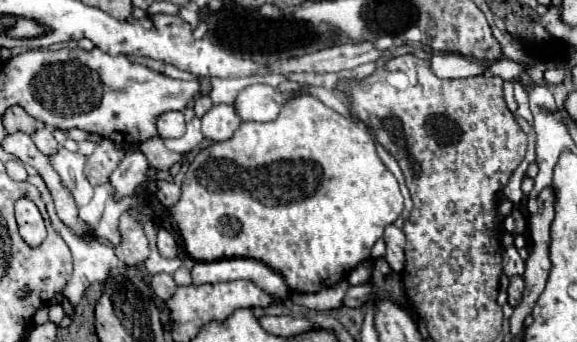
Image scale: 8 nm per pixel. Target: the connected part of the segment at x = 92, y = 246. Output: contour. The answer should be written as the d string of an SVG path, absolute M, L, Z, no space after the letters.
M29 176L27 180L29 180L33 186L37 186L37 188L39 188L39 192L41 192L41 196L43 196L45 204L47 204L47 212L49 212L49 218L51 218L53 228L55 228L55 230L57 230L57 234L59 234L59 236L67 242L67 246L71 248L71 254L73 254L73 278L71 278L71 282L65 286L63 296L65 296L65 298L69 298L69 302L75 306L75 304L79 304L79 300L81 300L81 292L83 292L83 290L87 290L87 286L89 286L89 284L93 284L93 282L105 284L107 280L109 280L109 282L111 282L111 280L125 280L126 265L123 265L117 256L115 256L113 246L103 244L103 242L99 242L99 240L95 242L95 240L79 238L77 234L73 234L73 232L71 232L71 228L69 228L67 224L63 224L63 222L61 222L61 218L57 216L57 212L55 212L55 204L53 204L53 198L51 198L51 192L49 192L49 188L45 186L43 178L41 178L41 176Z

